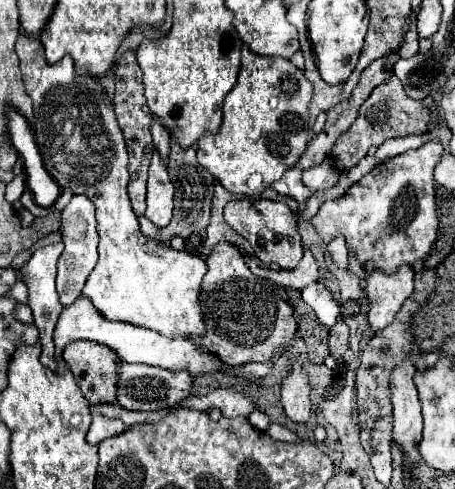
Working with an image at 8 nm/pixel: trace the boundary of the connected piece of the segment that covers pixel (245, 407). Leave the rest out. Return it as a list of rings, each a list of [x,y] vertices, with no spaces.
[[[216,389],[204,397],[192,395],[186,401],[182,401],[182,407],[192,407],[198,411],[208,411],[212,407],[218,407],[226,417],[238,417],[238,415],[246,417],[254,411],[252,399],[246,393],[234,389]]]

